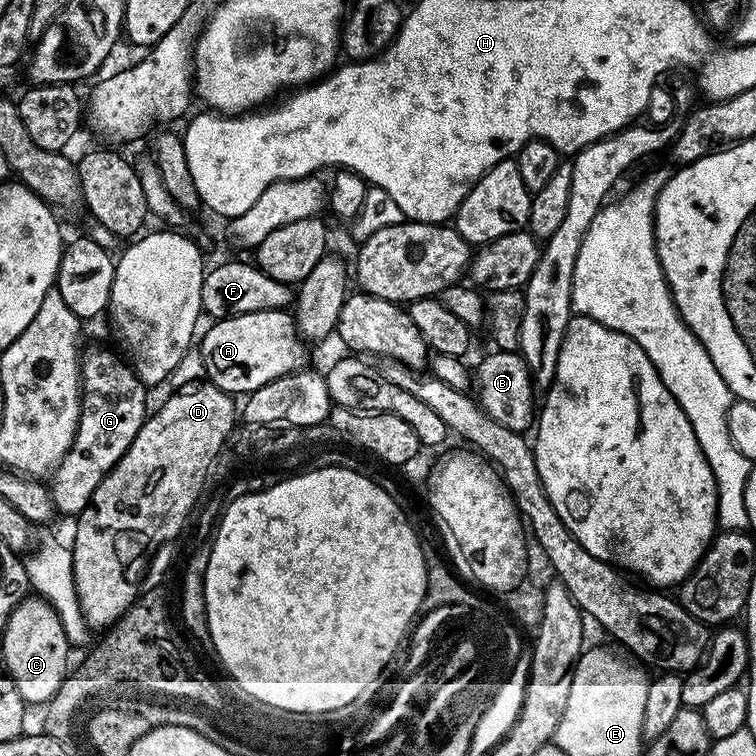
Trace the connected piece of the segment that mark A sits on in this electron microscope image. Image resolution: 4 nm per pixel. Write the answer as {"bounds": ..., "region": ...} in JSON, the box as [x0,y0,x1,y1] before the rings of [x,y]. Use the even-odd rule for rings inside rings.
{"bounds":[198,310,309,394],"region":[[[262,310],[250,314],[238,314],[225,320],[209,323],[208,333],[201,335],[198,349],[204,363],[204,375],[207,383],[218,386],[229,394],[247,394],[266,386],[266,382],[274,382],[274,378],[282,378],[291,372],[301,371],[308,360],[309,345],[305,343],[296,329],[293,313],[288,310]]]}

